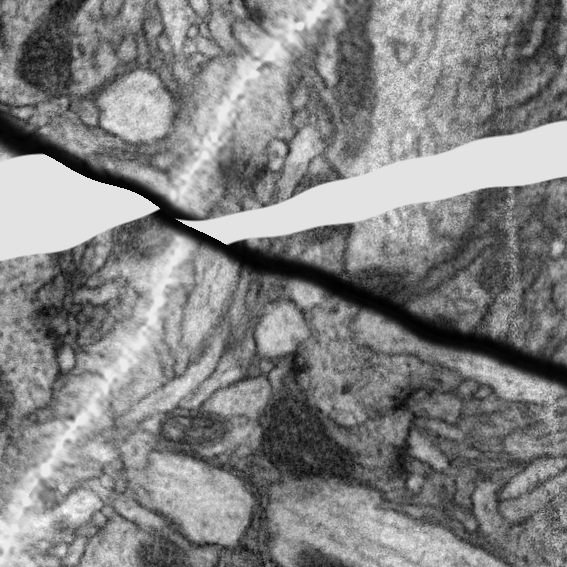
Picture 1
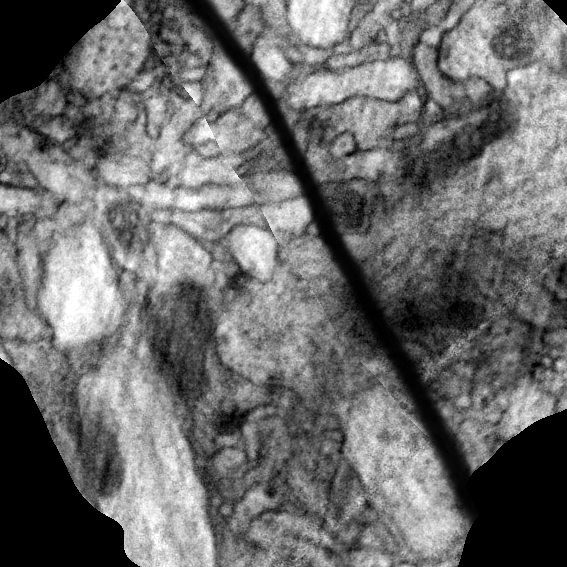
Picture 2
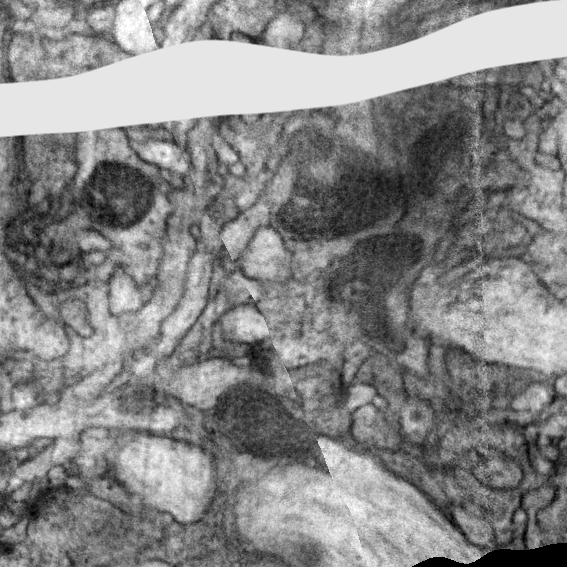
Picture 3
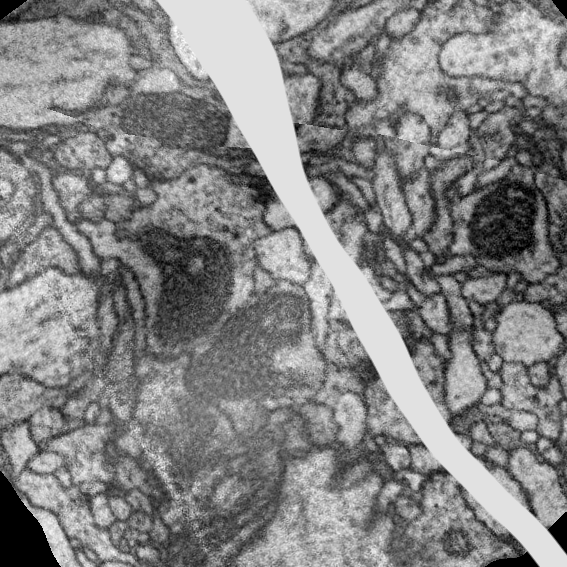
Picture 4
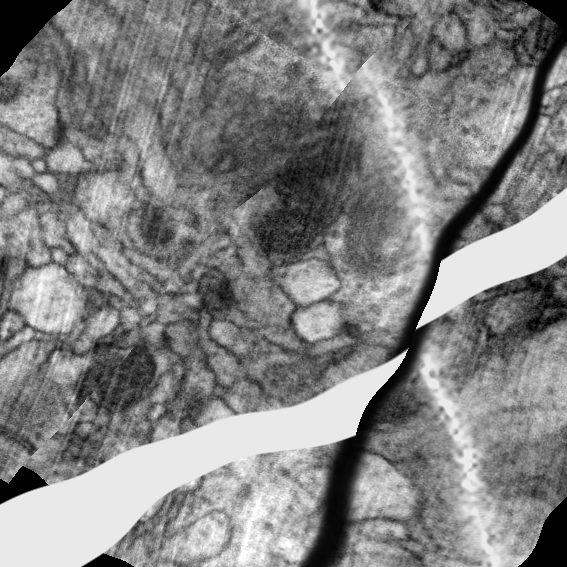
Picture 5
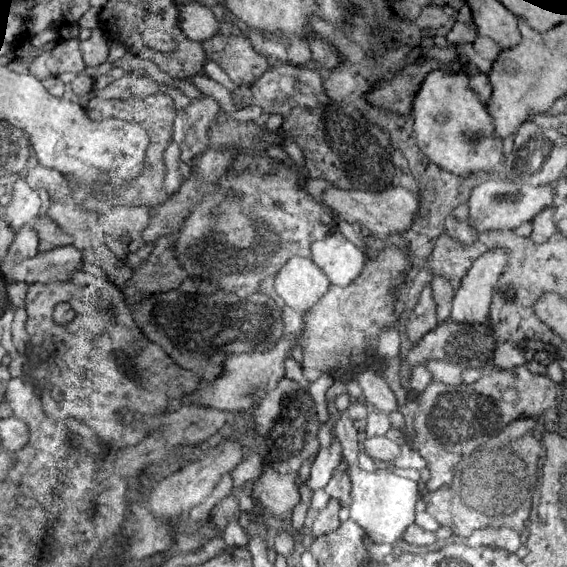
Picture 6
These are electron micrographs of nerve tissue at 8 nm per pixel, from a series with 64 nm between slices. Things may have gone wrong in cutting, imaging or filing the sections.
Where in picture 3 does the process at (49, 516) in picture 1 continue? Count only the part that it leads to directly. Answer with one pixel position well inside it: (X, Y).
(61, 451)

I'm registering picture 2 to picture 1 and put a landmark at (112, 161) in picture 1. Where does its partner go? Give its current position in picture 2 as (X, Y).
(263, 26)

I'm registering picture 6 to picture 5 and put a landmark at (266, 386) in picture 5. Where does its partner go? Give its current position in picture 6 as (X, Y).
(419, 285)

